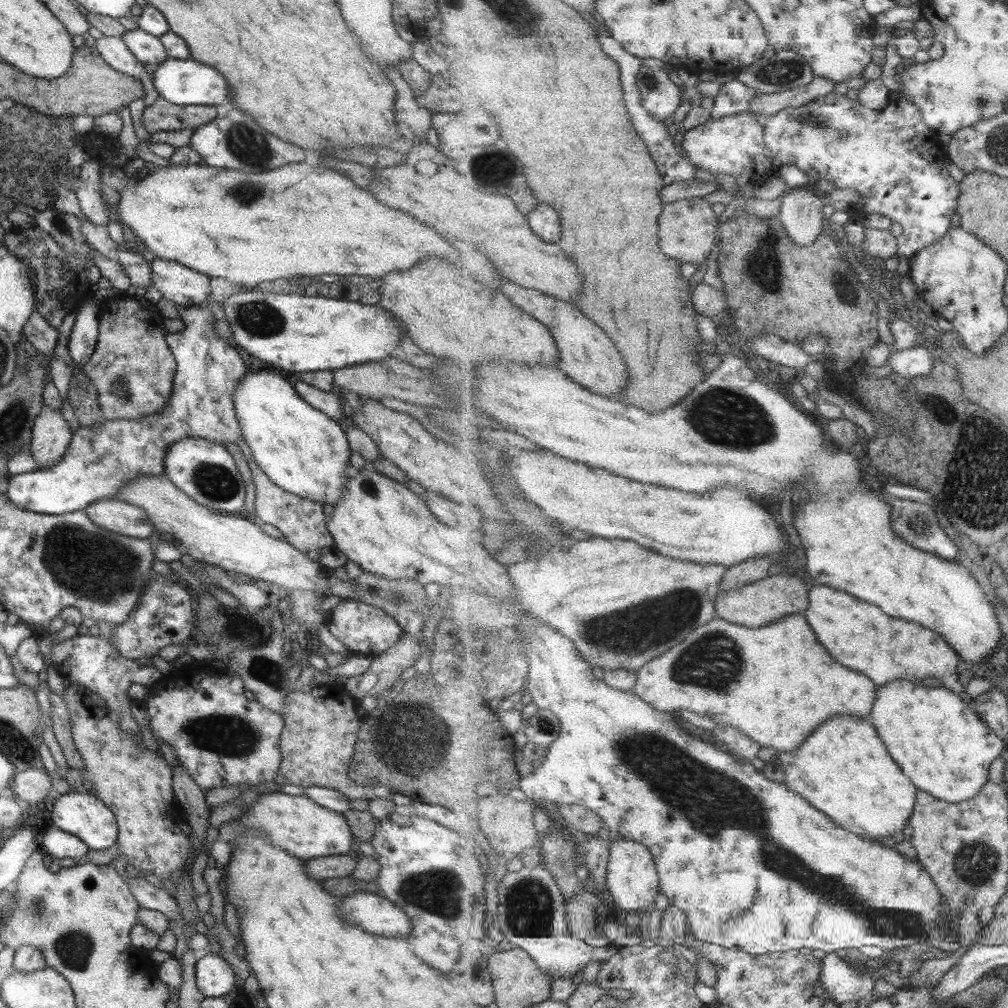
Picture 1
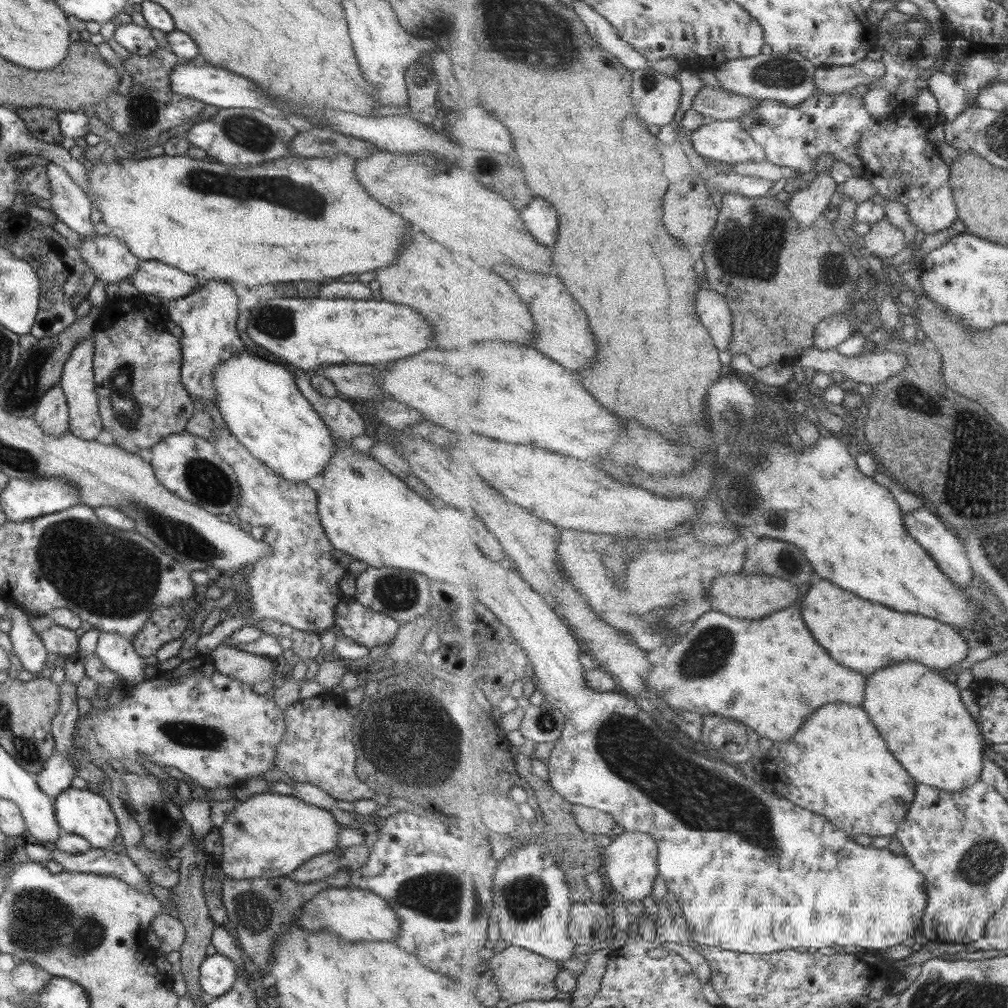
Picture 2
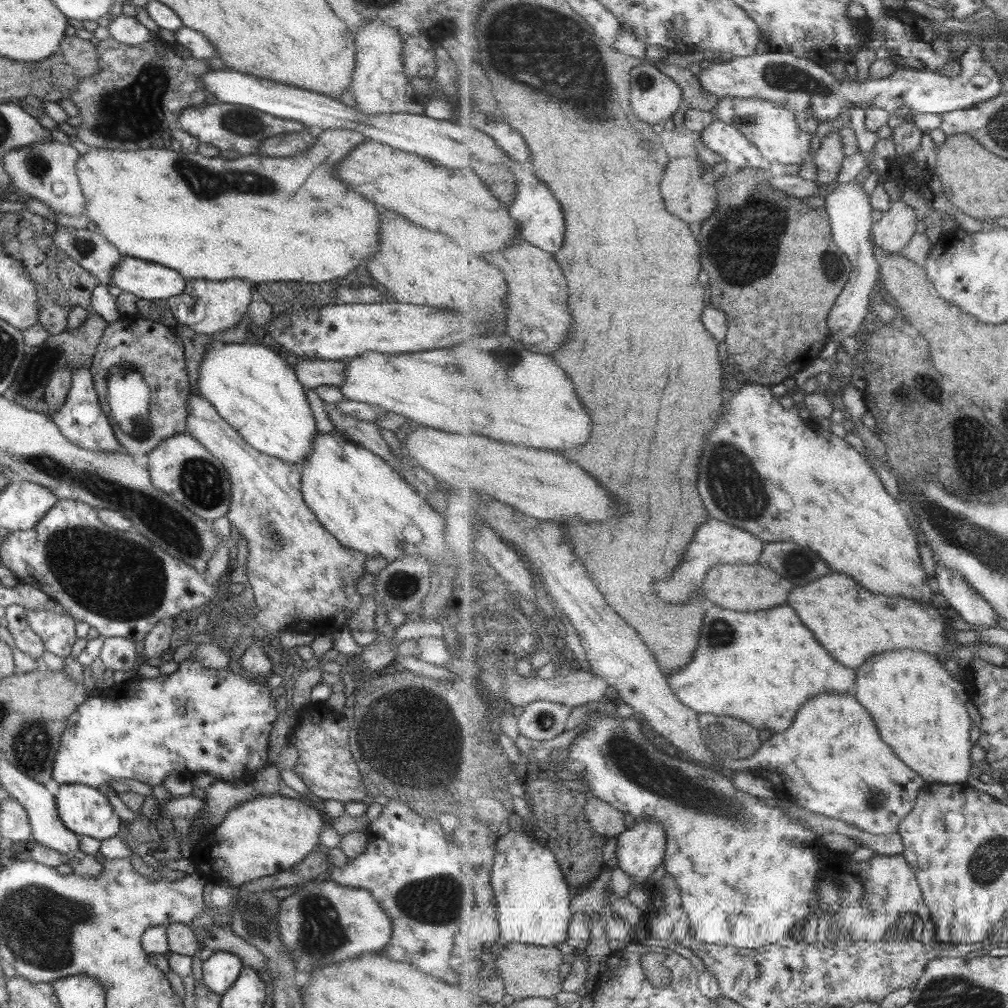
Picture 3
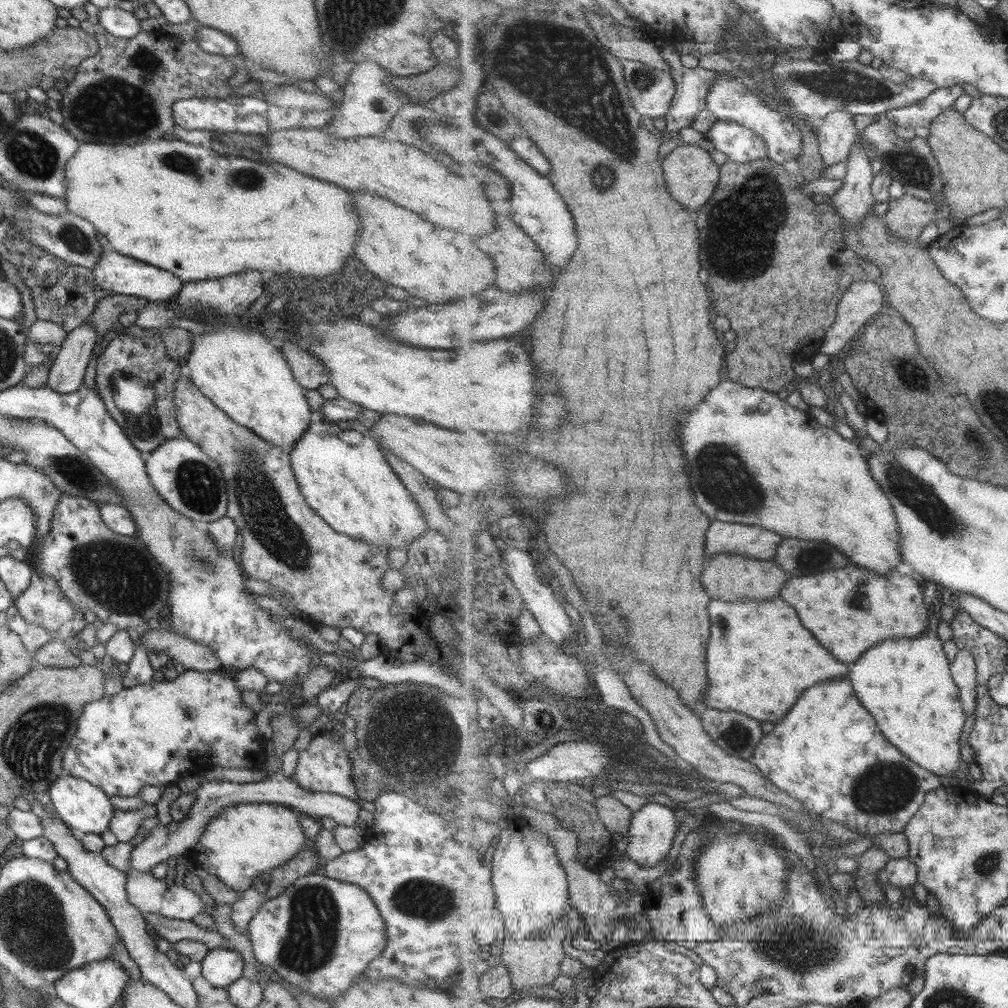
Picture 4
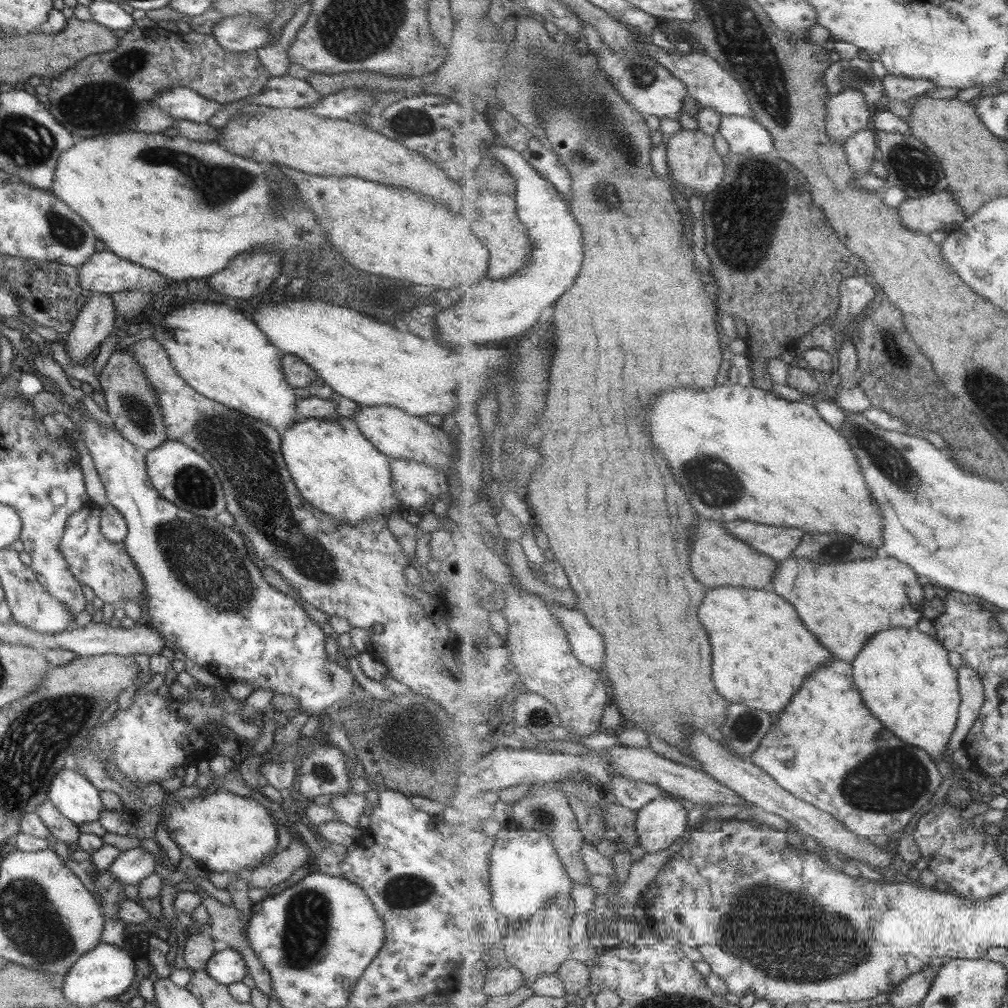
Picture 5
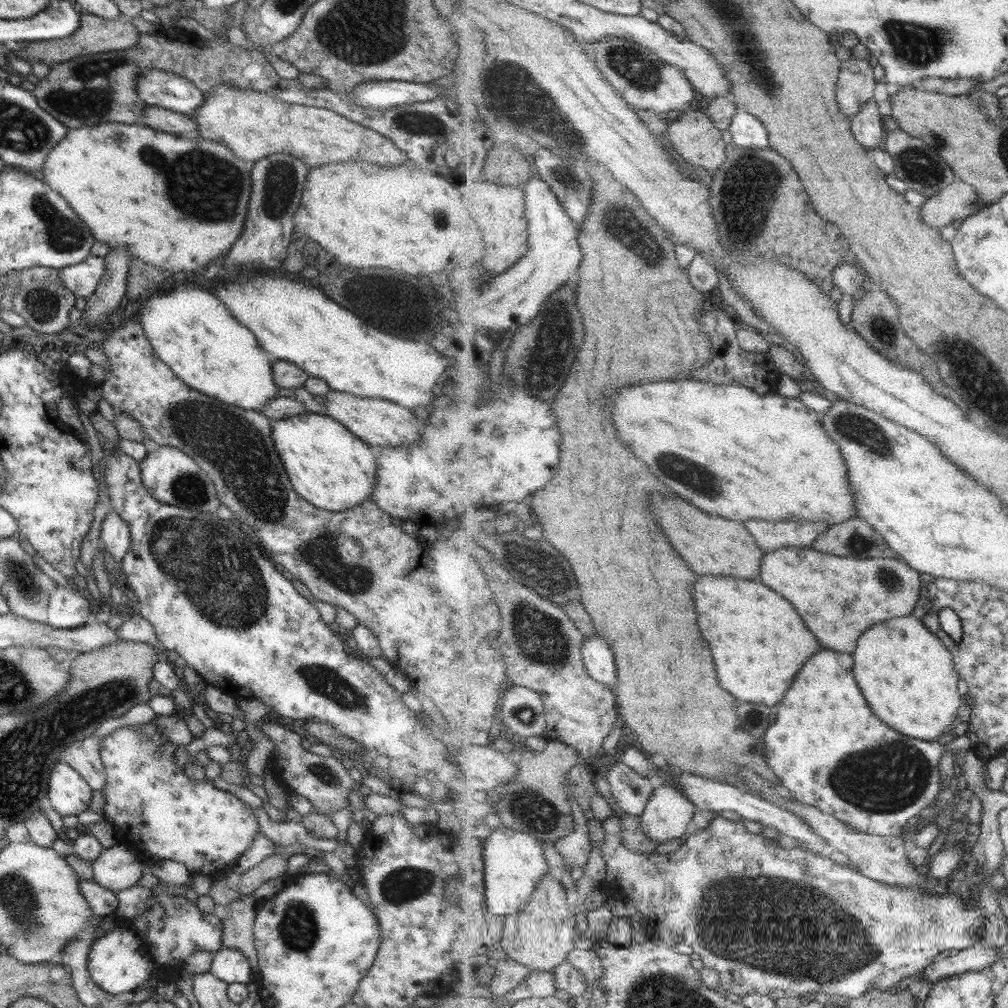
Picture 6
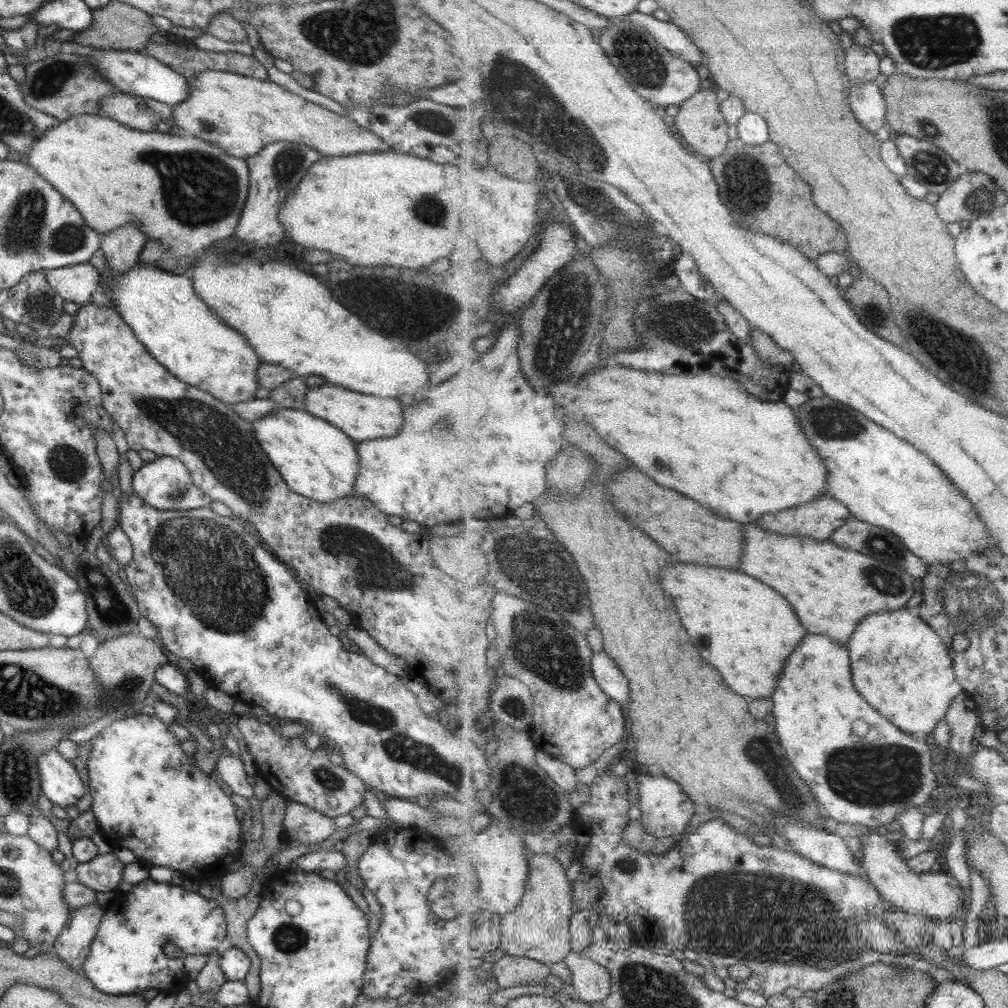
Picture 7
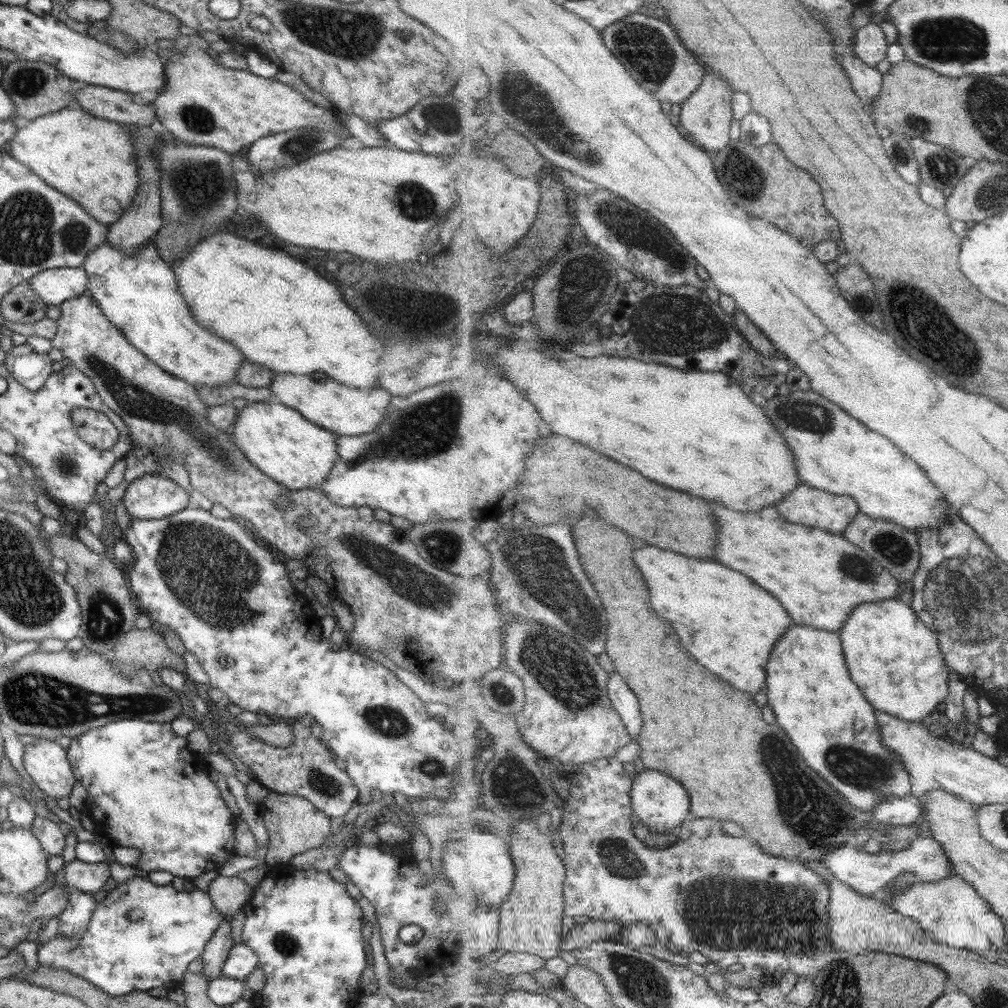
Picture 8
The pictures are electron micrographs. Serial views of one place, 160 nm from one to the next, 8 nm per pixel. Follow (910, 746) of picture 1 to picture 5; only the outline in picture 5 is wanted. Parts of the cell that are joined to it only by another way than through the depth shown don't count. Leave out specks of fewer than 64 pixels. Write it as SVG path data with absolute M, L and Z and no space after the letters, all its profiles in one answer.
M899 627L875 634L861 650L861 656L857 656L857 660L853 662L857 688L861 690L865 704L869 704L869 710L901 740L929 752L935 762L940 762L945 757L945 752L948 752L948 744L956 731L962 701L958 671L949 664L948 652L935 635L920 632L917 627Z

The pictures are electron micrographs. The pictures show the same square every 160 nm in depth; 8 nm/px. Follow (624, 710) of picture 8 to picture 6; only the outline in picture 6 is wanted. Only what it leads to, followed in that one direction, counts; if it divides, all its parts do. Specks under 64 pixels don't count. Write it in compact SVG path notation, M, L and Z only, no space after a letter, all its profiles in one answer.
M595 635L584 637L582 655L591 676L613 690L616 685L617 666L609 644Z

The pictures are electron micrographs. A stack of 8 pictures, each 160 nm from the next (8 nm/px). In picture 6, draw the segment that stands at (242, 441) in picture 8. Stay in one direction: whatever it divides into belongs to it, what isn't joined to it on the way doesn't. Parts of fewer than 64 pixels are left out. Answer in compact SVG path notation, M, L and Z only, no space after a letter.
M305 412L273 420L271 436L292 490L315 509L342 512L357 507L371 497L375 487L376 458L369 450L369 445L359 440L340 422L327 415Z

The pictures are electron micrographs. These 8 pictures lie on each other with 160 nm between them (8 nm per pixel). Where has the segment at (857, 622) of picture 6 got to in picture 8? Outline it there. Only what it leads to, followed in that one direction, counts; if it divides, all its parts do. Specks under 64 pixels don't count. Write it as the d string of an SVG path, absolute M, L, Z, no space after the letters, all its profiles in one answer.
M713 501L708 503L720 528L720 536L717 537L713 553L715 560L745 573L758 585L772 592L773 596L784 604L795 624L839 633L849 621L853 609L860 604L898 598L899 584L893 573L882 567L863 549L849 542L843 534L785 521L777 506L763 508L759 513L743 513L733 509L727 510L725 506L719 506L719 503Z

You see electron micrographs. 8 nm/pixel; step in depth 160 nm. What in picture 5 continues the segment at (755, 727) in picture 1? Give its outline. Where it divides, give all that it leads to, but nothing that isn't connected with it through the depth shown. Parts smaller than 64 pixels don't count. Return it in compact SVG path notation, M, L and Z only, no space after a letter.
M721 586L709 590L705 604L701 606L701 620L705 620L713 640L713 678L717 680L719 692L729 702L739 702L749 708L777 714L783 712L807 676L833 658L833 654L805 628L793 604L769 589Z

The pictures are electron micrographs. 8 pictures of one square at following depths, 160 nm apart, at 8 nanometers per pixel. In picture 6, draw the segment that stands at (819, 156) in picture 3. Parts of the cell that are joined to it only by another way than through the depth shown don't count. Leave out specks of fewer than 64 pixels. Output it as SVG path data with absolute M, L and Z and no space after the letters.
M851 56L842 63L838 80L837 104L847 116L855 116L864 104L873 98L875 92L875 70L867 60Z

